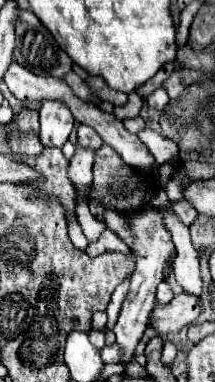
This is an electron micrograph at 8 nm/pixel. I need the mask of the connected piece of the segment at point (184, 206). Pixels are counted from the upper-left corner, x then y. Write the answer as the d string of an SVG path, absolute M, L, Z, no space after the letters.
M160 189L154 195L154 211L140 211L140 213L128 215L128 217L124 217L124 215L120 215L116 211L108 211L106 213L106 227L110 231L114 231L132 249L132 253L136 255L136 271L130 277L130 291L128 291L124 303L122 303L122 309L120 309L120 317L116 321L116 327L112 329L114 335L116 335L116 343L122 349L122 357L120 357L120 363L122 365L126 365L126 363L130 363L134 359L134 349L136 349L138 341L142 339L142 335L144 335L144 331L148 327L150 309L154 307L154 285L158 285L158 281L162 281L164 265L176 257L176 249L174 249L172 237L166 231L166 227L162 225L162 207L168 205L168 203L174 207L174 211L178 213L178 217L186 225L190 225L198 217L198 211L190 205L190 201L184 199L180 203L172 203L166 197L166 191L164 189Z

